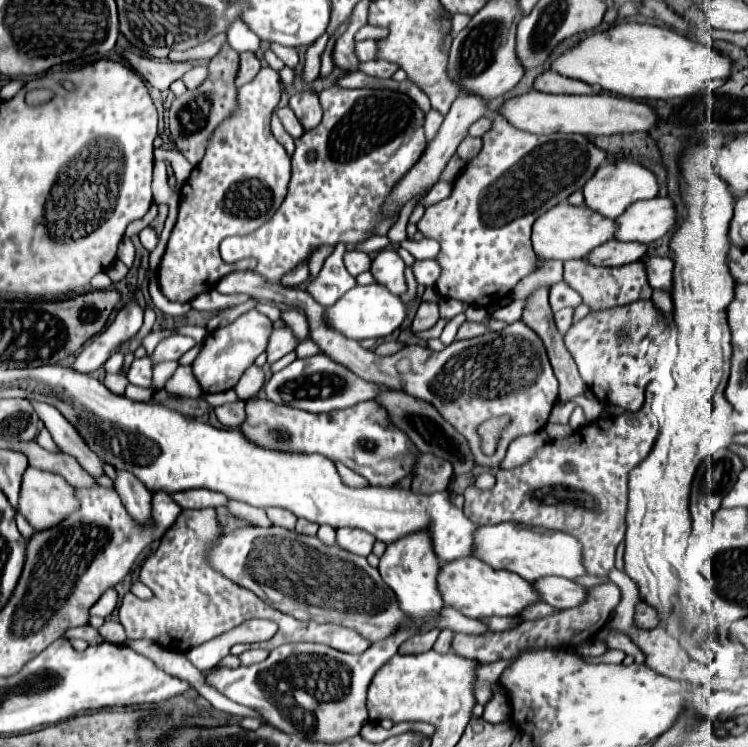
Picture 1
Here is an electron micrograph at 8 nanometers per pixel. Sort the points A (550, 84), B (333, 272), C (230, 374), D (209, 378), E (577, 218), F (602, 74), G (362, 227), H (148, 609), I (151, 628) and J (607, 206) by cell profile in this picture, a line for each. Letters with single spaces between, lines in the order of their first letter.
A
B
C D
E
F
G
H I
J

